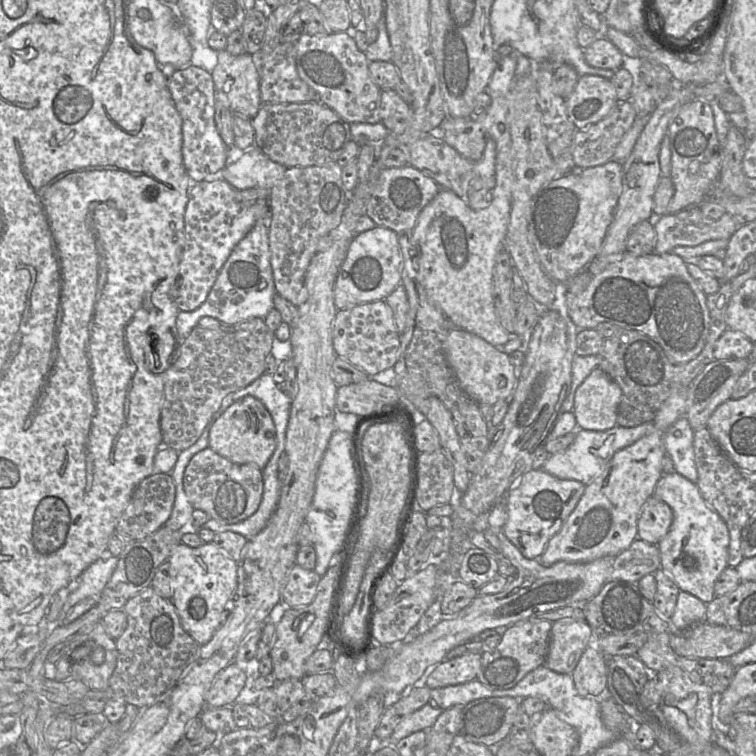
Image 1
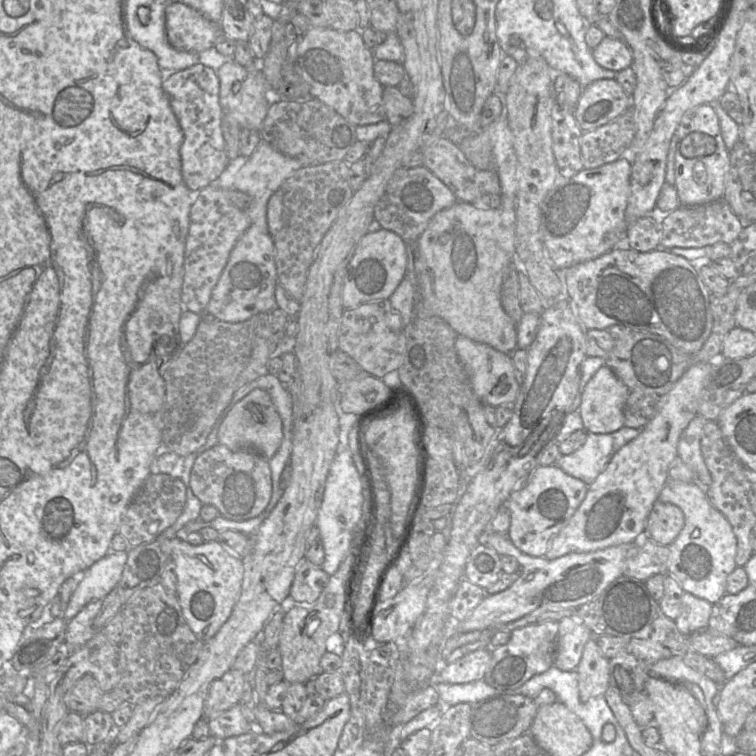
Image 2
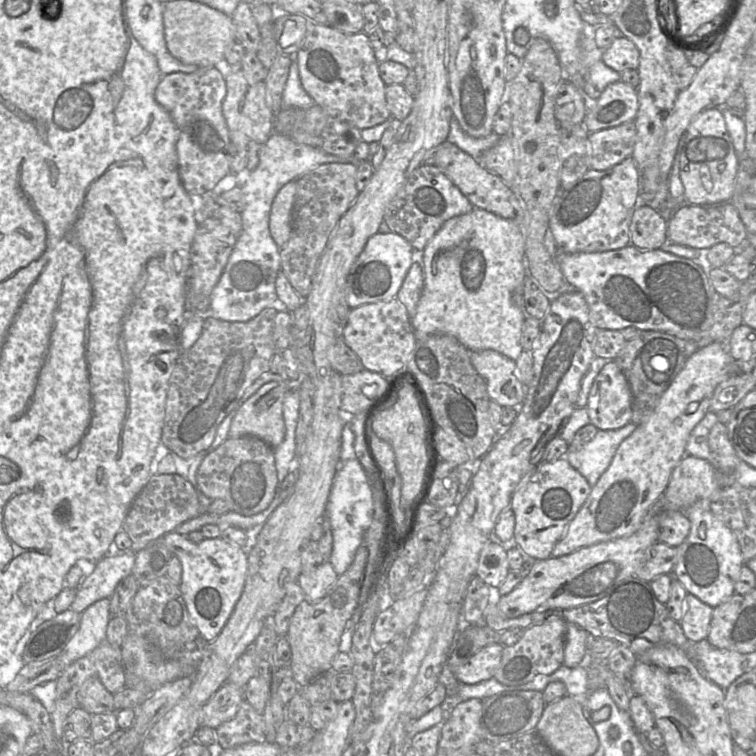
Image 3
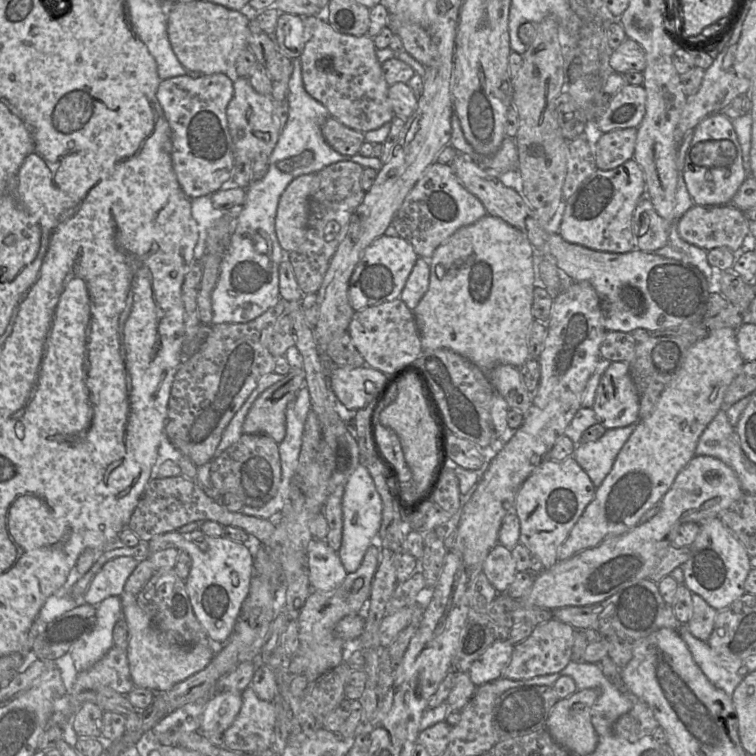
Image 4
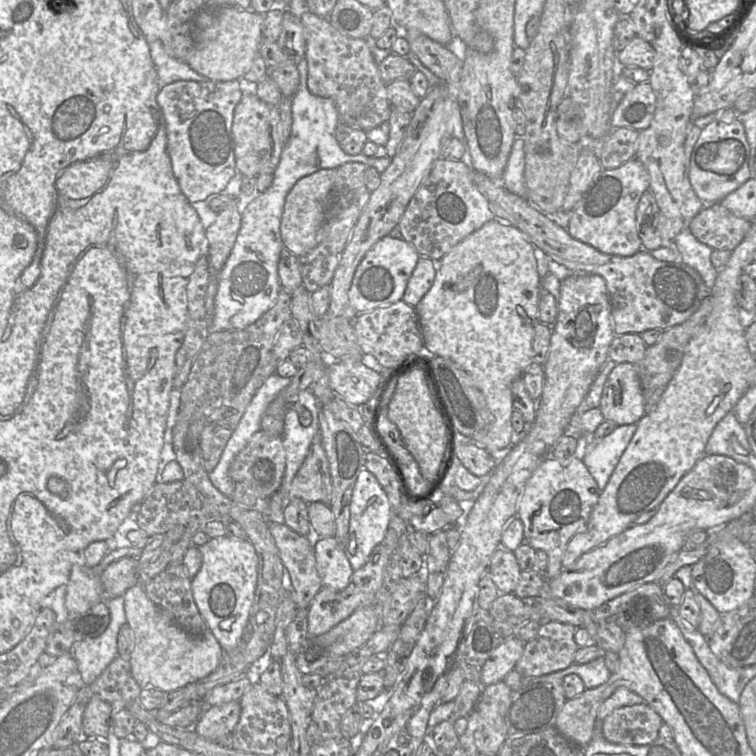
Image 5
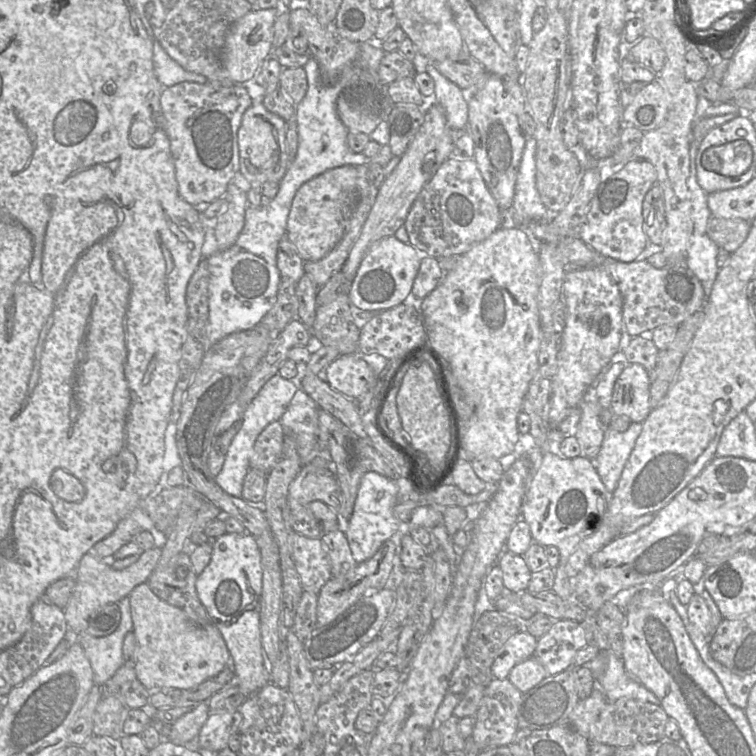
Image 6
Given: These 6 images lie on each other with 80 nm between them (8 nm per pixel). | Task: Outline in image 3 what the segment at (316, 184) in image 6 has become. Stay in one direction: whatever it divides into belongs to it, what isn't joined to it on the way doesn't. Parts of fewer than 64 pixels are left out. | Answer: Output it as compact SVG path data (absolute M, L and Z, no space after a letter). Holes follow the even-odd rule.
M296 180L286 183L272 202L269 229L273 240L279 247L284 246L291 236L296 185Z

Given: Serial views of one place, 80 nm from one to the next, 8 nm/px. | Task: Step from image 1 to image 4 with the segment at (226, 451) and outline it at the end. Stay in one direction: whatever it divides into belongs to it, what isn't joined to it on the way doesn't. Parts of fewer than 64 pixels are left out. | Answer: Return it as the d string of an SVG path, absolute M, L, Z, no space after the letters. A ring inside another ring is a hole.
M301 368L291 370L267 388L252 404L242 426L243 434L265 434L280 444L286 434L287 405L305 384L305 371Z

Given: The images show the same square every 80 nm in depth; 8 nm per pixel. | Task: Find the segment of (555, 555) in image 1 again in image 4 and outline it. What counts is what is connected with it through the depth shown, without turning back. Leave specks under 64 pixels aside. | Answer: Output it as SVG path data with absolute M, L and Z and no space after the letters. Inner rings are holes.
M732 328L713 330L687 350L677 375L661 393L652 413L636 423L611 471L560 546L558 561L628 532L641 522L645 512L660 503L678 473L695 456L701 434L723 408L724 394L743 364Z

